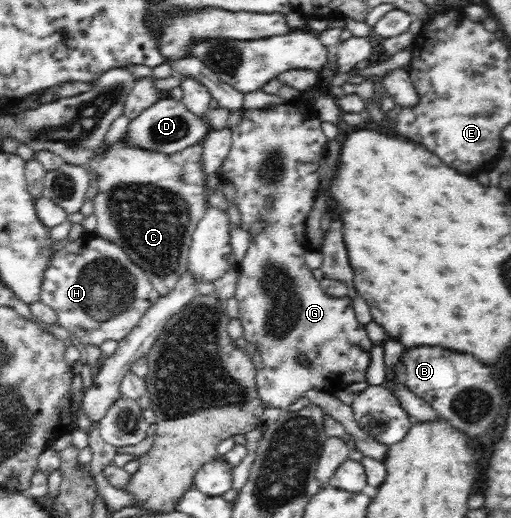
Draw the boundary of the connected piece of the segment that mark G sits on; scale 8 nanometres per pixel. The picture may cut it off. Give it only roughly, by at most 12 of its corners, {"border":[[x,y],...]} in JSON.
{"border":[[299,107],[244,110],[224,180],[257,391],[286,410],[368,373],[352,300],[304,263],[327,148]]}

